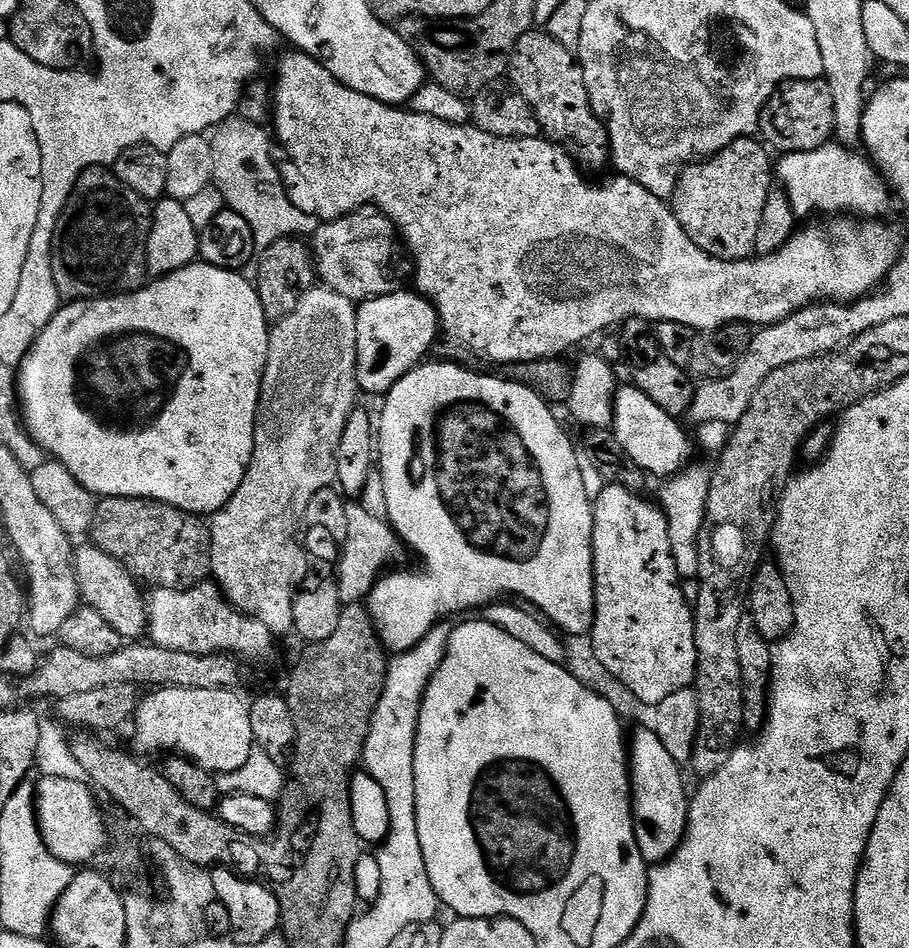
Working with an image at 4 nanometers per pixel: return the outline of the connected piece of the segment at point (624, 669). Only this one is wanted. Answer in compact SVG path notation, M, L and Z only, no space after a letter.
M609 483L601 492L601 496L594 500L594 534L592 535L592 561L596 567L596 621L592 624L590 641L596 651L596 660L616 680L621 680L638 699L644 704L655 706L666 702L670 694L678 694L678 690L693 687L696 678L696 663L698 662L698 650L696 649L696 622L694 608L684 597L680 589L682 573L676 568L676 553L672 546L670 530L668 529L667 515L659 507L656 508L648 500L643 500L643 495L634 493L629 488L623 488L617 484Z

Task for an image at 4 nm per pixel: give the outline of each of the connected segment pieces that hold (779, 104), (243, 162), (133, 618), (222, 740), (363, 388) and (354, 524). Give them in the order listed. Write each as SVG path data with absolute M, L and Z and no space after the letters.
M824 78L791 81L775 97L770 108L770 120L771 116L773 149L781 148L779 151L784 154L818 150L833 139L836 130L836 106L832 87Z
M236 116L215 129L212 148L216 153L214 186L224 198L227 209L242 215L250 223L257 245L267 250L280 240L308 238L315 235L320 221L299 210L292 202L285 177L274 162L271 133L261 124Z
M99 546L84 548L75 553L74 567L79 587L82 589L83 599L87 607L95 608L125 641L136 642L140 636L149 631L148 605L146 596L140 593L141 585L138 583L132 571L120 560L116 560L110 554L106 554Z
M162 688L153 691L151 694L145 695L141 699L140 707L134 717L134 725L136 724L136 744L144 752L168 752L164 754L176 754L187 756L196 764L200 764L207 772L219 774L222 772L230 772L238 770L242 766L246 766L248 759L252 756L254 745L256 744L256 735L252 729L252 706L249 697L243 696L243 691L233 690L230 688L219 688L218 690L186 690L185 688Z
M397 290L379 296L373 300L365 300L356 309L358 314L358 382L361 393L380 392L386 394L406 373L411 372L425 359L424 355L433 351L441 331L440 318L431 300L415 291Z
M360 502L347 505L345 525L348 537L345 540L343 538L342 551L339 553L340 584L338 583L338 591L339 599L343 605L347 606L367 601L382 573L389 567L387 564L399 554L400 548L402 549L402 541L387 519L374 518L374 514L366 511L363 503Z

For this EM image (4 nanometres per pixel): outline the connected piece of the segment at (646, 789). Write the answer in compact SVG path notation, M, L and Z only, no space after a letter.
M640 728L630 736L630 779L636 837L644 859L655 866L672 859L688 835L690 792L684 789L682 766L670 758L662 738L651 728Z

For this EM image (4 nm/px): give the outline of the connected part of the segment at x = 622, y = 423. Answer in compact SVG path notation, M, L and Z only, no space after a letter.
M617 387L610 430L618 442L622 442L622 450L626 450L626 454L630 454L630 458L634 458L637 466L649 477L671 478L683 472L689 463L688 455L692 452L692 444L680 424L683 423L677 417L666 414L666 410L662 410L654 398L642 394L640 388Z

